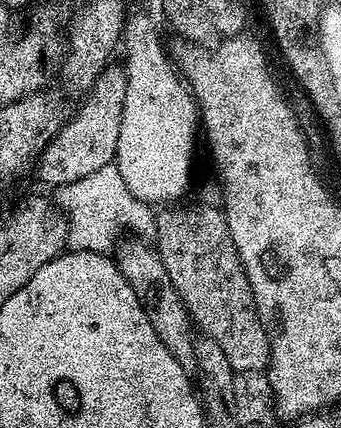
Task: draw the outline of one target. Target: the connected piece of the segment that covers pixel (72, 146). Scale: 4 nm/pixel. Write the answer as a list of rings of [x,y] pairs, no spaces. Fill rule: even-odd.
[[[107,65],[97,76],[97,80],[87,91],[79,111],[71,114],[69,120],[55,137],[41,150],[38,155],[39,178],[48,182],[52,188],[68,186],[71,182],[89,176],[89,172],[97,172],[101,168],[112,165],[117,152],[117,140],[121,136],[121,116],[125,104],[125,88],[127,72],[122,65]]]

